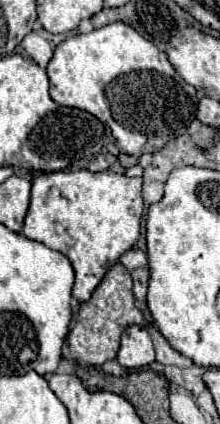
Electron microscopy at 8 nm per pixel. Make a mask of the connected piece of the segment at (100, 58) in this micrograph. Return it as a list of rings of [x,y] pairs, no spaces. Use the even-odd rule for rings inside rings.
[[[120,21],[94,29],[86,35],[74,35],[64,39],[54,49],[54,55],[46,71],[50,77],[50,97],[58,105],[84,109],[94,117],[98,117],[106,127],[110,127],[120,153],[126,155],[140,157],[144,153],[162,149],[170,139],[186,133],[188,125],[196,119],[196,109],[198,109],[196,91],[184,91],[186,83],[174,71],[166,53]]]

